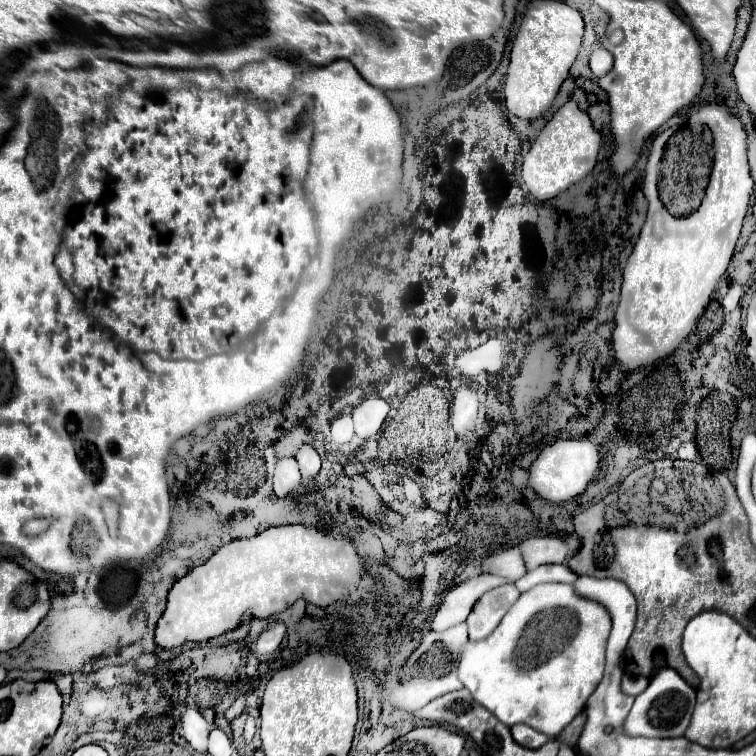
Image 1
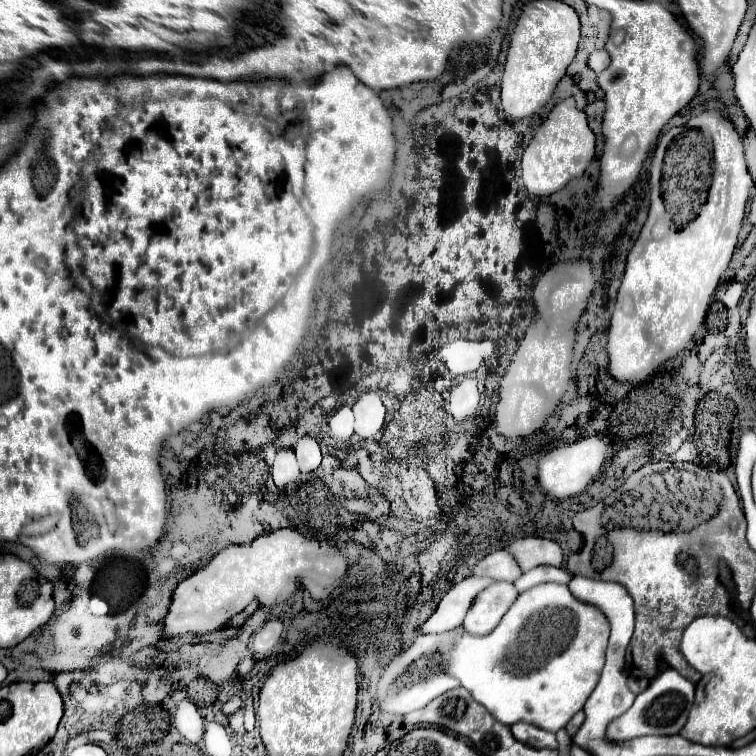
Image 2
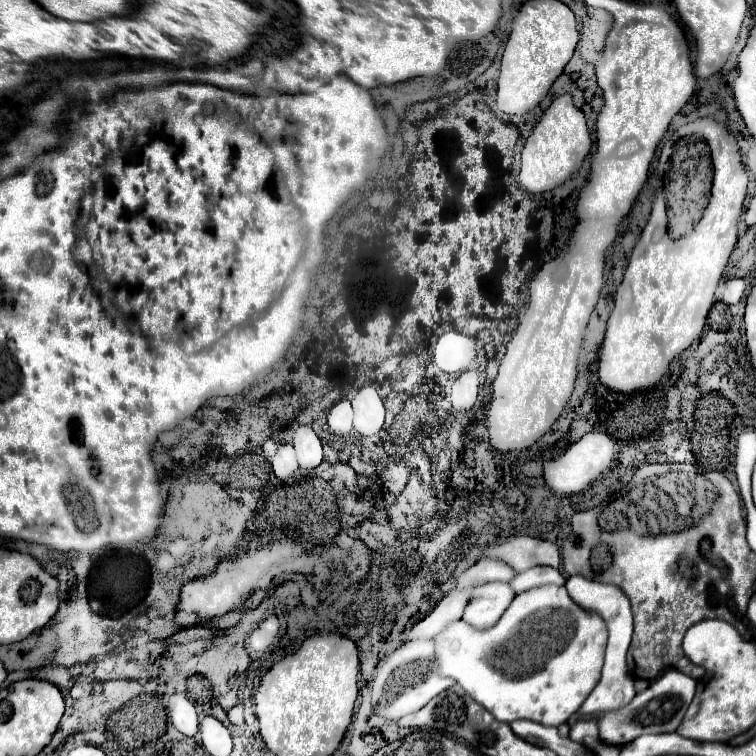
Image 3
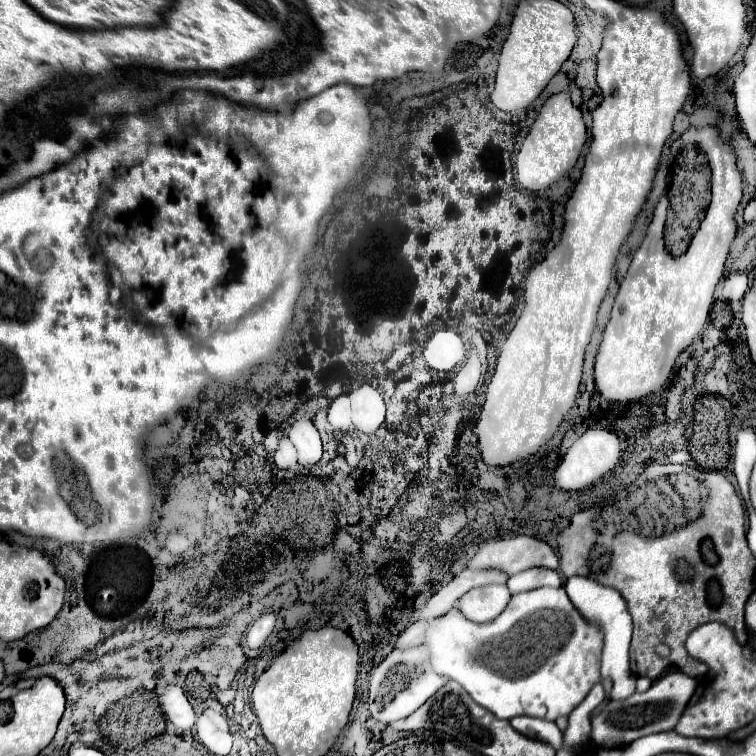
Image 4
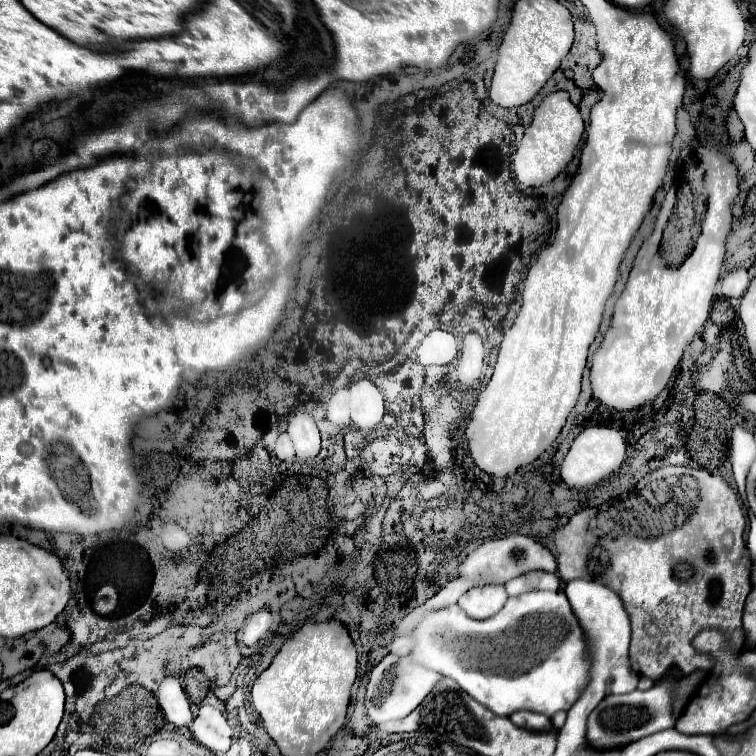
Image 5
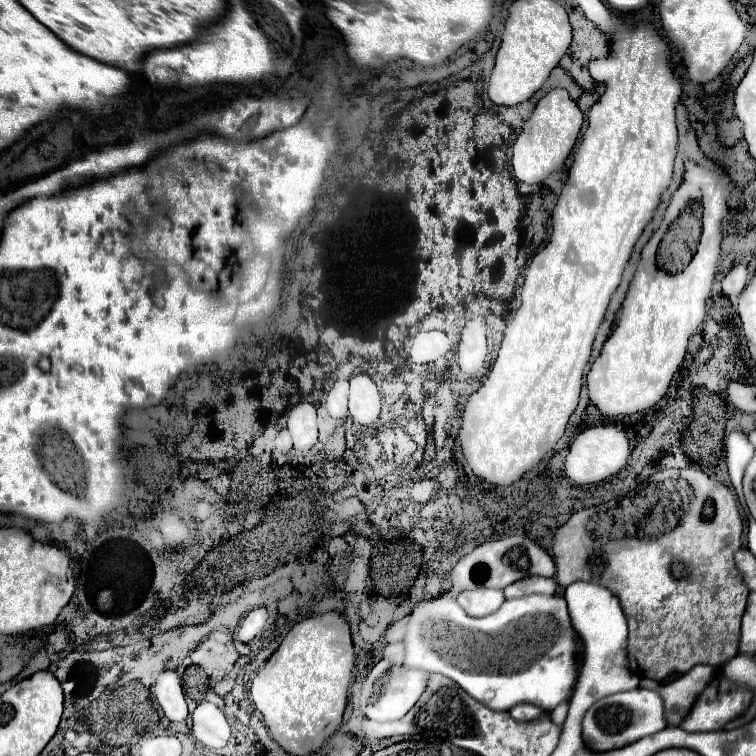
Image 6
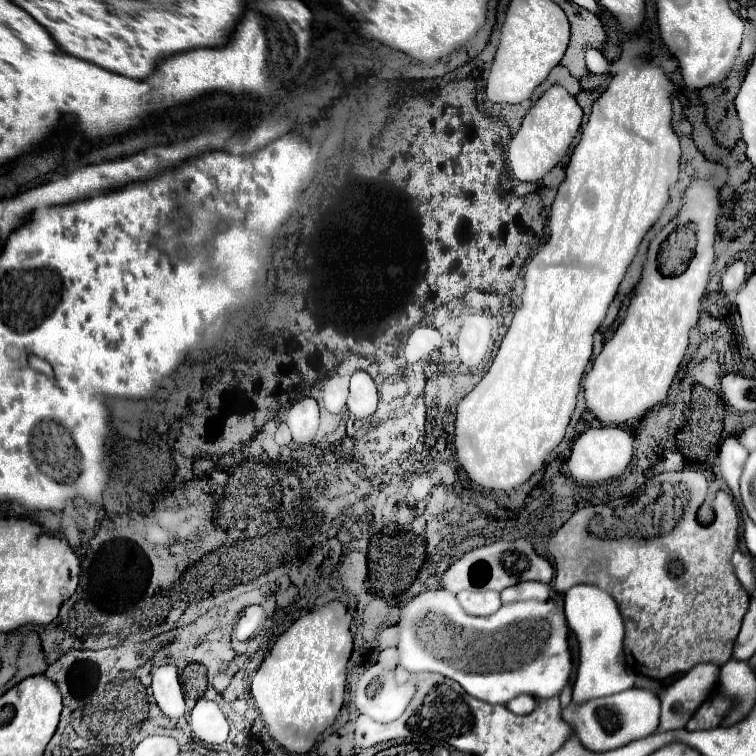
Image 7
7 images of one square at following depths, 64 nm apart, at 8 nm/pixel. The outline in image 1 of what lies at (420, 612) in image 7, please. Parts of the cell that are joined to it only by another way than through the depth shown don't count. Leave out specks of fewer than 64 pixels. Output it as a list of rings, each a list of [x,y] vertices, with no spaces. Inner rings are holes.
[[[570,584],[534,586],[516,600],[500,626],[488,638],[476,642],[470,640],[462,648],[458,658],[458,678],[464,688],[470,690],[472,698],[476,698],[476,702],[488,708],[506,726],[522,722],[548,736],[558,736],[572,718],[584,710],[588,696],[602,680],[610,626],[612,622],[606,608],[594,600],[578,596]]]

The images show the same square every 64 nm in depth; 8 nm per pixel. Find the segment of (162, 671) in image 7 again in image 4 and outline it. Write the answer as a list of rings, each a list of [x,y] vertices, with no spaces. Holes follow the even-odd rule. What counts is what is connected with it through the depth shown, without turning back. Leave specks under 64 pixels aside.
[[[170,684],[160,694],[160,706],[164,716],[178,728],[178,730],[192,730],[196,716],[194,710],[178,684]]]

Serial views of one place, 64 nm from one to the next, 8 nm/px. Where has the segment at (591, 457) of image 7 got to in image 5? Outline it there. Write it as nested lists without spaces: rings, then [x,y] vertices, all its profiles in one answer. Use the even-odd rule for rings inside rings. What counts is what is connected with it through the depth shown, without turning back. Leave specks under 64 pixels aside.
[[[610,426],[584,428],[578,434],[578,438],[572,442],[572,448],[562,462],[560,476],[570,488],[584,488],[584,486],[600,482],[610,472],[618,470],[622,466],[624,458],[626,458],[626,440],[622,438],[622,434],[616,428],[610,428]]]

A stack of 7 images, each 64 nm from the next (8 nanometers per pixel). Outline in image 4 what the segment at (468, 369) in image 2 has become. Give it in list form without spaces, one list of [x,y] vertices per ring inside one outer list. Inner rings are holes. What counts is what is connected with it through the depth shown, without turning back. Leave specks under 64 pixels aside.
[[[432,335],[424,345],[428,348],[427,368],[434,371],[450,371],[466,359],[467,347],[458,335]]]

